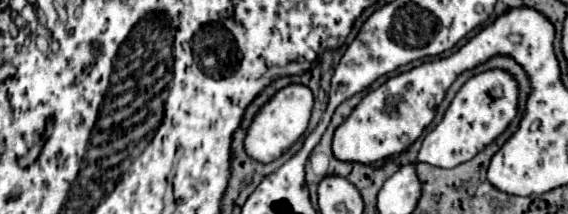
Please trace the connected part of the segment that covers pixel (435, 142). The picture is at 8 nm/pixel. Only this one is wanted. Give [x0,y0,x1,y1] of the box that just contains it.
[418,70,518,166]

